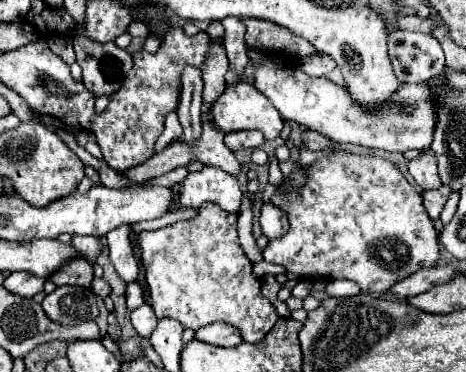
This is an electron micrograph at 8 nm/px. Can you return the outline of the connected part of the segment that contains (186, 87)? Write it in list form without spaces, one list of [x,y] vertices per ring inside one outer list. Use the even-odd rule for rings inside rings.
[[[186,67],[182,75],[182,97],[178,105],[178,117],[184,129],[184,141],[192,143],[200,137],[200,105],[202,105],[202,75],[196,67]]]

